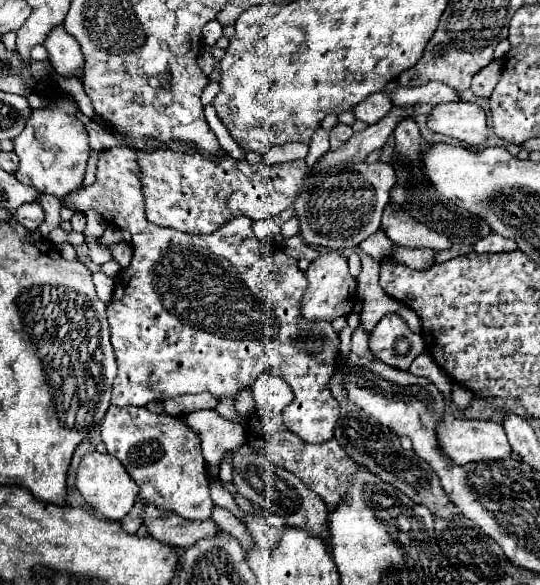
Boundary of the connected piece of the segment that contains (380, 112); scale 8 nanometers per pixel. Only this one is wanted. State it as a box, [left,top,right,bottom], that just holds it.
[353,91,393,125]

